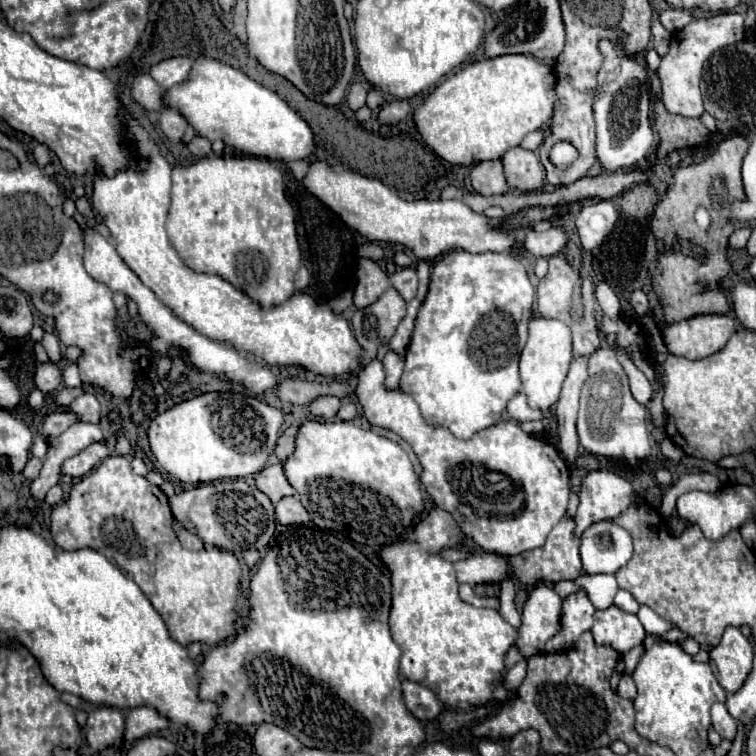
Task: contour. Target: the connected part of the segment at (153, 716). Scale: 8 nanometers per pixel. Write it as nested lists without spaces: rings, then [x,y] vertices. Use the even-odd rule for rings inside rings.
[[[141,706],[141,708],[131,710],[129,716],[127,716],[125,740],[129,740],[129,742],[137,740],[137,738],[143,738],[149,732],[157,732],[157,730],[163,730],[167,726],[169,726],[169,720],[159,716],[157,710]]]

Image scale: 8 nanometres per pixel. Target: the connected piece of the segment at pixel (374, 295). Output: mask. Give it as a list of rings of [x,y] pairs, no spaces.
[[[361,258],[357,264],[357,288],[355,288],[355,306],[367,308],[389,288],[389,276],[385,270],[373,262]]]

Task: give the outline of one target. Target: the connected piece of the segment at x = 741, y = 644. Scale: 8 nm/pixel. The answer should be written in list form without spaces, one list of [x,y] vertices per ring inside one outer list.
[[[727,626],[721,642],[709,650],[709,664],[719,684],[729,692],[737,692],[751,670],[753,646],[739,628]]]

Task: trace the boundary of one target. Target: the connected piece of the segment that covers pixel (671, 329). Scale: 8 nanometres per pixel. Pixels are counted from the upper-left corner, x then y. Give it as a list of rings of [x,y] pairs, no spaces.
[[[695,316],[681,324],[665,326],[663,338],[671,354],[689,360],[701,360],[719,352],[737,330],[731,316]]]

